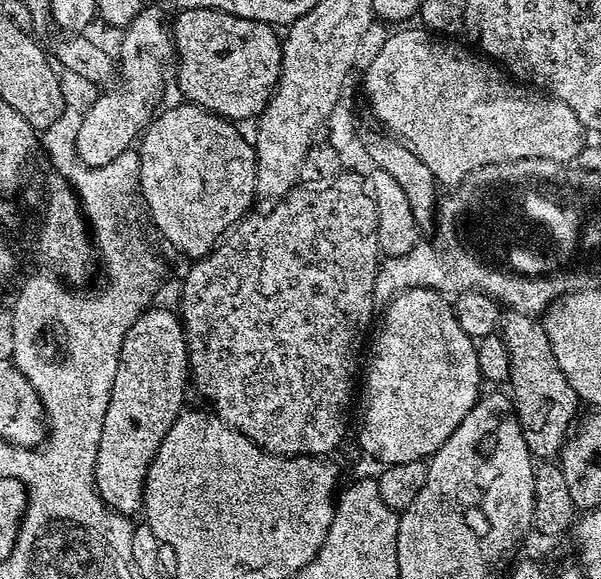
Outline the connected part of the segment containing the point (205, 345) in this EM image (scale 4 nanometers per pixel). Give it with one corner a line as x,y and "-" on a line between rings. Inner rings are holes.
348,171
341,172
340,177
325,188
297,186
269,208
272,208
269,212
253,211
245,216
208,256
199,257
193,263
196,265
184,276
184,293
180,296
178,315
184,325
184,340
188,343
190,380
194,388
212,403
210,408
215,415
246,438
253,440
265,452
273,452
275,456
328,458
333,455
331,452
343,442
344,435
348,432
352,399
355,396
357,399
358,396
358,377
362,372
362,357
369,339
368,327
371,326
372,315
378,307
374,294
374,280
378,278
382,259
378,210
365,177

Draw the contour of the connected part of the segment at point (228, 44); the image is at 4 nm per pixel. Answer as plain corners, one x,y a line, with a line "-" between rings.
185,8
175,15
176,25
173,23
170,31
178,60
180,56
181,97
229,122
259,117
280,80
283,47
281,37
276,37
277,29
271,24
205,8

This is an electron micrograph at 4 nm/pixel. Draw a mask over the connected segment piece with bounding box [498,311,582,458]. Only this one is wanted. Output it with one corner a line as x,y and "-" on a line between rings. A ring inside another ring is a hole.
505,311
498,332
503,336
504,345
510,354
510,399
526,438
526,446
533,457
547,457
544,456
547,452
555,453
564,444
570,429
581,415
582,401
574,386
566,382
562,366
558,366
558,358
554,358
550,338
537,317

